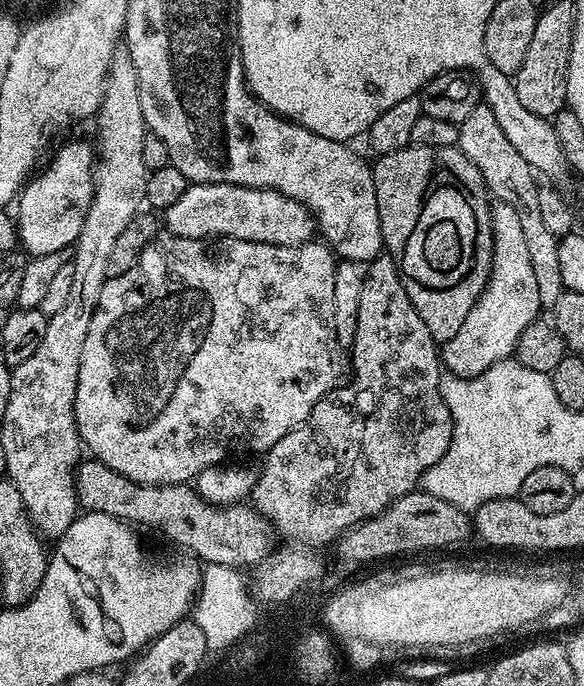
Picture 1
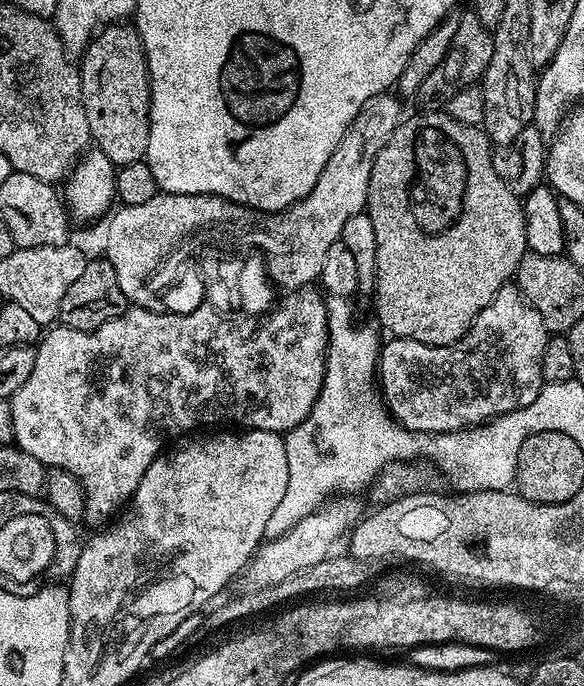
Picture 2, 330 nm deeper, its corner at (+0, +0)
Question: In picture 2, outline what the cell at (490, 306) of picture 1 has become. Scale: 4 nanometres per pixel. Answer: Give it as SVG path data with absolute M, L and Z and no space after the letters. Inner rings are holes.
M509 282L504 284L502 290L498 290L498 294L494 294L491 302L476 315L476 321L472 323L468 333L458 342L453 344L423 344L413 340L389 339L389 344L387 341L380 350L378 388L382 393L384 403L388 406L389 412L392 413L392 417L403 428L409 428L412 432L461 432L464 428L477 428L479 424L487 424L496 416L510 414L522 406L530 406L530 402L534 402L534 398L538 398L540 389L545 385L542 378L542 350L546 346L549 335L548 329L545 328L542 322L542 314L538 314L538 310L534 310L534 306L528 304L528 299L520 293L515 283Z

